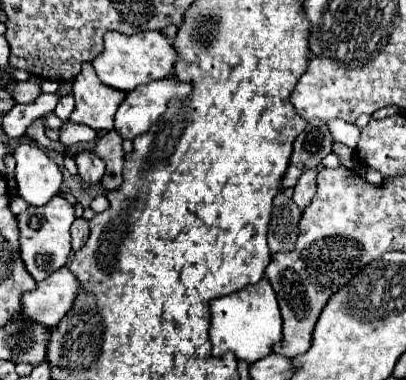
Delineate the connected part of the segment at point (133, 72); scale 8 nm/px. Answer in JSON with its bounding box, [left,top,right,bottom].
[91,31,177,93]

